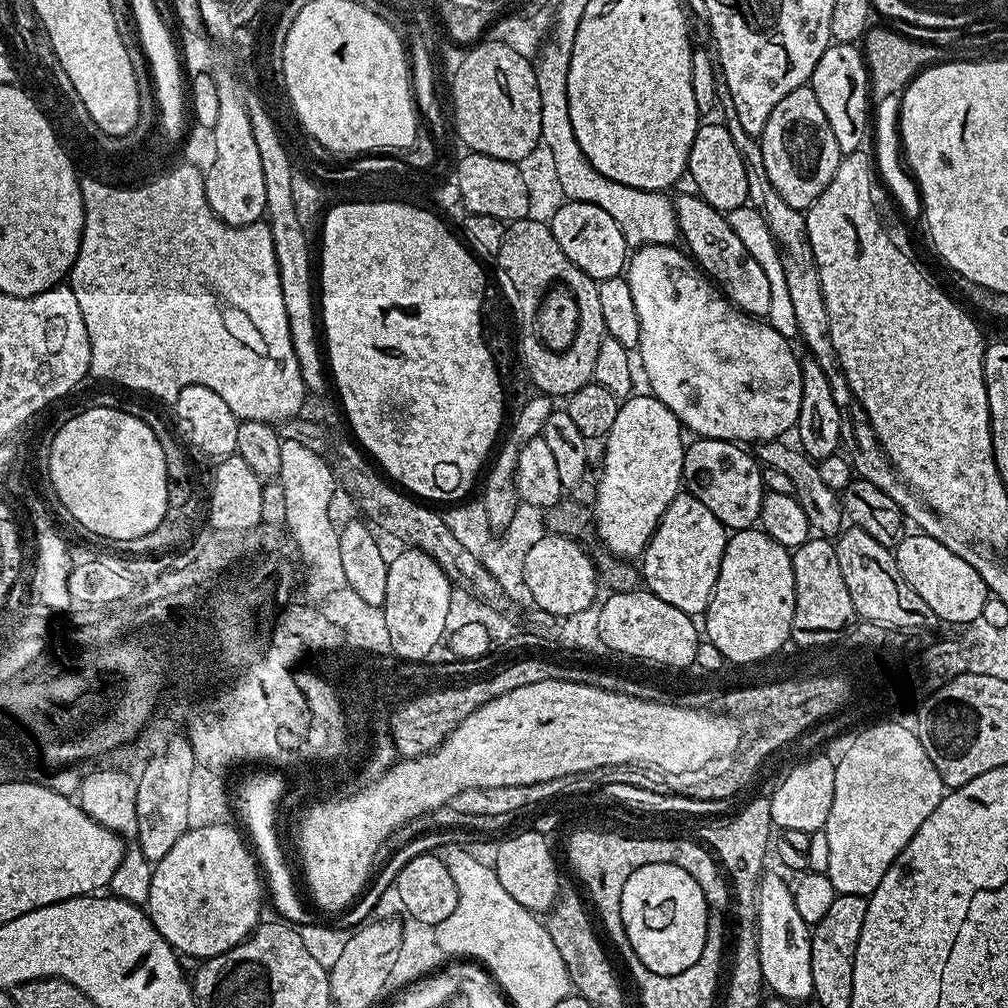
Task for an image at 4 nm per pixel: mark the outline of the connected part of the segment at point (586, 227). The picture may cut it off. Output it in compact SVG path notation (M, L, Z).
M569 200L561 205L550 219L550 227L554 238L558 238L558 246L562 246L562 254L566 254L578 270L597 282L621 275L625 271L630 249L622 230L618 230L618 222L614 222L606 210L590 202Z

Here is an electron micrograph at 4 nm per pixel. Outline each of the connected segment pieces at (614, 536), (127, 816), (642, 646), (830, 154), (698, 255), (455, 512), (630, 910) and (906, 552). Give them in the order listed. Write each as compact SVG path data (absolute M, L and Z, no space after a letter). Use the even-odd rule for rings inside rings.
M633 394L621 403L618 418L614 418L614 426L606 438L607 448L602 461L604 473L598 477L594 505L596 535L600 543L614 555L625 558L643 557L644 548L650 542L662 514L666 514L670 502L674 502L681 491L686 440L680 437L680 432L682 433L680 419L657 396Z
M94 770L81 777L80 791L76 800L87 816L102 825L110 832L128 837L130 844L125 847L122 862L115 868L111 878L109 891L111 895L120 897L124 901L141 906L147 905L150 894L150 878L153 865L142 854L139 844L134 839L137 836L136 796L137 779L118 770Z
M637 590L630 593L611 593L605 595L599 605L600 613L594 616L596 635L601 645L605 644L612 652L621 652L624 656L633 656L636 660L649 660L652 664L665 664L668 668L692 668L696 663L698 646L702 642L698 624L691 616L687 616L678 606L670 606L670 602L662 602L653 592Z
M811 86L790 90L790 94L774 106L770 118L766 118L766 130L762 130L758 139L762 162L766 162L766 174L770 174L774 190L778 190L790 206L801 210L807 210L822 190L826 190L842 159L834 130L830 130L830 122L826 122L826 114L822 114L822 106L818 106Z
M695 194L675 197L676 227L682 240L688 243L687 251L697 265L718 285L725 300L753 318L767 317L770 310L770 282L762 274L762 266L750 258L750 250L742 246L738 234L730 230L725 213L714 210L703 198Z
M482 500L476 502L462 502L444 510L442 518L446 522L448 528L454 532L457 540L464 545L467 550L470 550L473 556L478 558L480 564L496 578L500 587L504 589L508 598L514 604L520 603L520 600L529 601L531 599L530 588L525 582L525 560L526 554L540 542L545 536L544 513L533 504L519 503L516 507L514 518L508 523L506 531L498 542L490 542L492 529L489 526L488 511L485 509L485 504Z
M673 864L642 866L630 874L622 886L621 914L630 947L653 976L677 975L694 965L710 935L708 900L698 882Z
M923 534L905 535L904 541L894 549L898 570L902 570L902 578L910 582L914 594L934 610L937 621L948 624L972 624L979 621L984 614L984 603L990 595L984 579L954 550L946 550L942 542Z

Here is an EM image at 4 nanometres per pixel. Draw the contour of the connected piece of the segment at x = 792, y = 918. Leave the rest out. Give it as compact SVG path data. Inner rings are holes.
M765 871L760 877L760 886L756 889L758 958L762 958L762 978L767 991L773 997L795 1002L812 996L812 937L810 925L802 922L802 914L798 914L798 906L794 906L790 884L779 876L779 871L776 872Z

